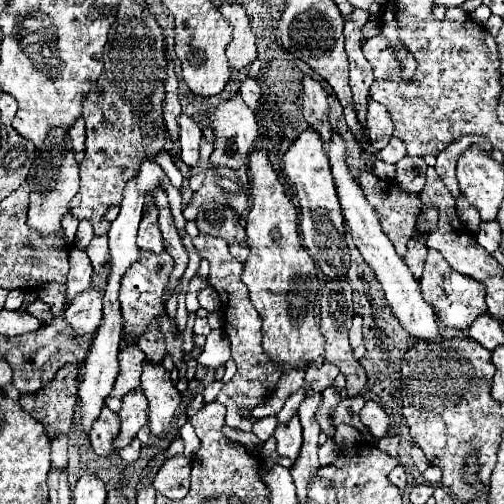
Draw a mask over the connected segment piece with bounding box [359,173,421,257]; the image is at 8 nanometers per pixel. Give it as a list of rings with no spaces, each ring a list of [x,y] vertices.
[[[361,173],[361,189],[367,197],[367,201],[373,205],[373,209],[379,213],[381,219],[381,227],[385,231],[385,235],[389,237],[389,241],[393,243],[393,247],[397,249],[399,257],[403,257],[403,253],[407,251],[407,241],[413,237],[415,233],[415,217],[419,215],[419,207],[421,207],[421,199],[415,193],[409,193],[405,189],[401,189],[399,185],[395,185],[393,181],[383,181],[379,177],[375,177],[373,173]]]

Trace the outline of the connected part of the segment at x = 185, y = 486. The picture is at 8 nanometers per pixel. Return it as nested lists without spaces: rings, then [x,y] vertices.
[[[175,455],[165,461],[153,479],[153,487],[169,499],[183,499],[189,491],[191,459],[185,455]]]

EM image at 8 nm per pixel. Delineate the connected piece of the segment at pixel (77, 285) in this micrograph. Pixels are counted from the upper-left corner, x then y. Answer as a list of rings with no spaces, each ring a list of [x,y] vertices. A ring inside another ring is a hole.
[[[73,247],[71,253],[69,253],[69,281],[67,281],[69,301],[77,293],[81,293],[85,287],[91,285],[91,273],[93,273],[93,267],[91,267],[87,253]]]

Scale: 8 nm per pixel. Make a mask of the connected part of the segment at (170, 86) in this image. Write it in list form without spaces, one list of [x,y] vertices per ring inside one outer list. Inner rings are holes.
[[[165,53],[167,59],[167,81],[165,81],[165,103],[163,103],[163,117],[165,117],[165,125],[167,131],[171,133],[173,143],[179,143],[179,135],[177,135],[177,117],[181,113],[181,105],[179,105],[179,97],[177,97],[177,77],[173,71],[173,61],[169,57],[169,53]]]

